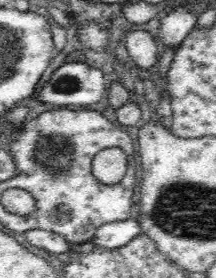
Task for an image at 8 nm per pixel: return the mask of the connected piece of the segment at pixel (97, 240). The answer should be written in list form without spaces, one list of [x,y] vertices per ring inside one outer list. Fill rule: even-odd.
[[[135,217],[128,220],[103,224],[96,230],[92,242],[94,242],[97,247],[114,249],[128,244],[135,236],[140,234],[142,234],[141,225],[137,217]]]

